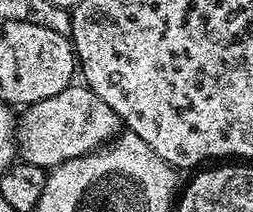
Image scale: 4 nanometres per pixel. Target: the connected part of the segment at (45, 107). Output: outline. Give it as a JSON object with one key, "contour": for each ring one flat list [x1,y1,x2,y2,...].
{"contour":[[72,85,61,89,61,93,53,93,53,97,45,97,45,101,30,104,24,111,27,112,20,114,17,119,18,154,22,162,32,163,44,169,87,155,90,151,97,151,100,147,110,144,121,131,117,113,113,113,113,109,109,109,109,105,105,105,105,101,101,101,101,97,97,97,97,93,93,93,85,85]]}

